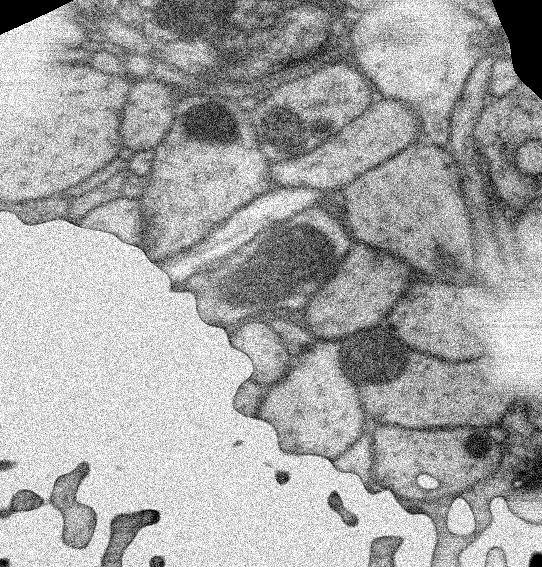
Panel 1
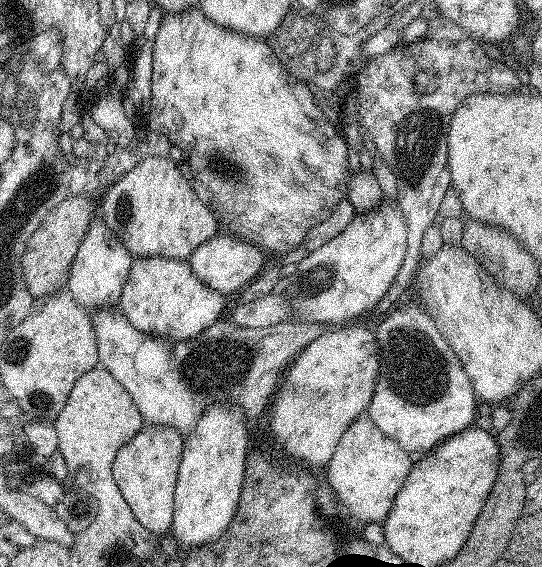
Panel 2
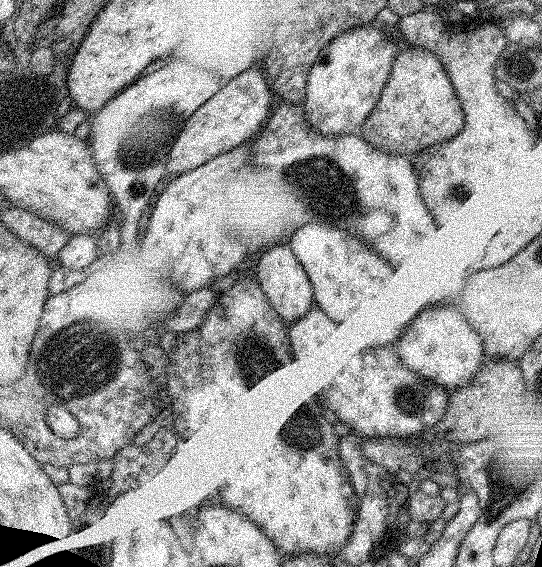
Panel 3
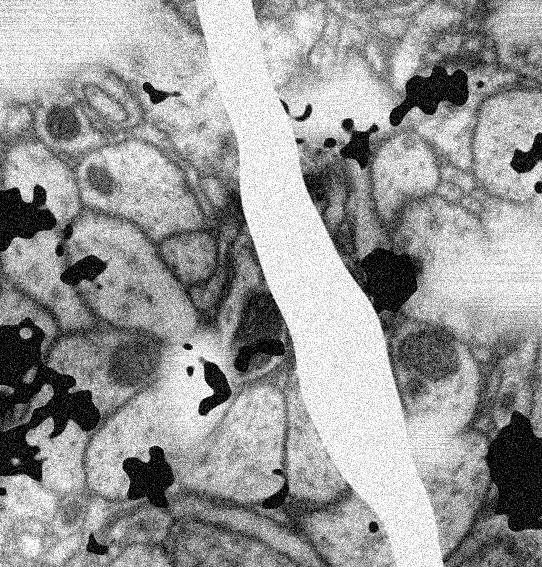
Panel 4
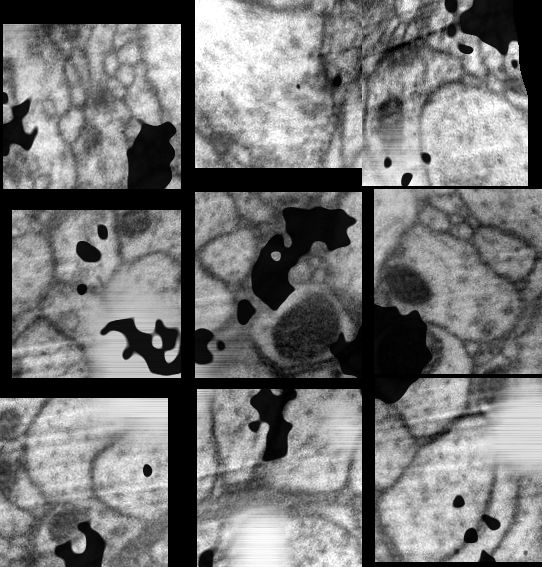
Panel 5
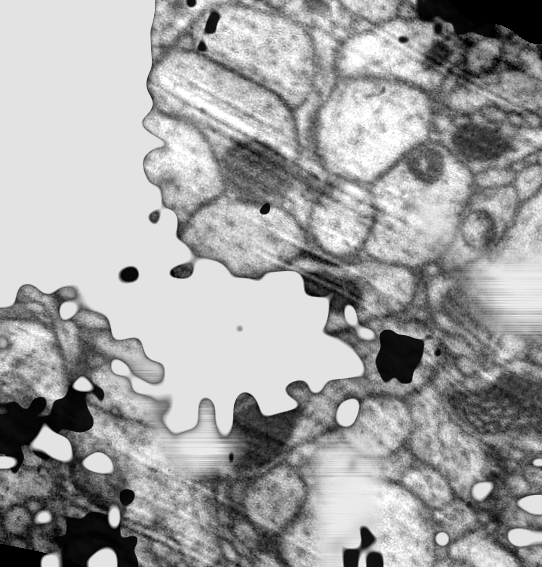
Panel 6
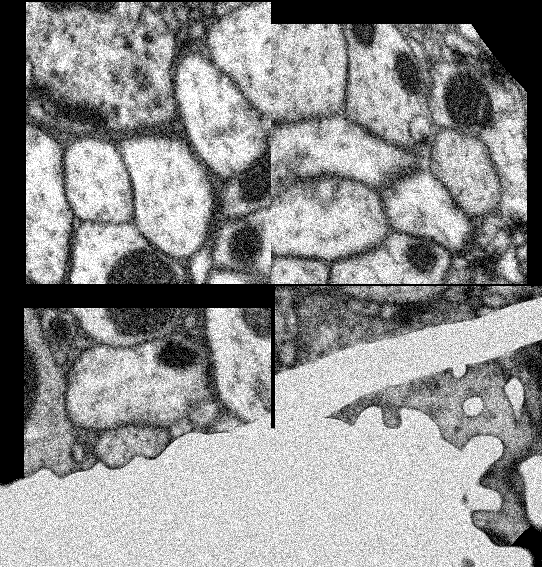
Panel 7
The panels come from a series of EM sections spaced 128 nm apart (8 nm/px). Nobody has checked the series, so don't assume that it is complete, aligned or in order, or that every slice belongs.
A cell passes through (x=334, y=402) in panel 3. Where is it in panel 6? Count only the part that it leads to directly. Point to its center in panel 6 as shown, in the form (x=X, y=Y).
(x=419, y=200)

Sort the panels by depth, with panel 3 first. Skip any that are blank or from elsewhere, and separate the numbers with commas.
3, 2, 7, 5, 4, 1, 6

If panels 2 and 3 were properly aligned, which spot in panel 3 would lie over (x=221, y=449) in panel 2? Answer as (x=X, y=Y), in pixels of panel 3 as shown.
(x=317, y=123)

